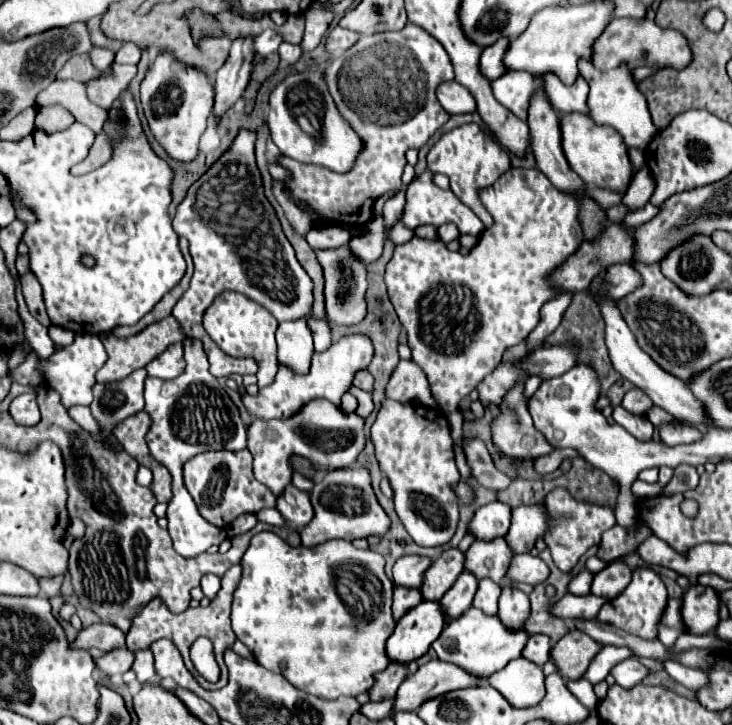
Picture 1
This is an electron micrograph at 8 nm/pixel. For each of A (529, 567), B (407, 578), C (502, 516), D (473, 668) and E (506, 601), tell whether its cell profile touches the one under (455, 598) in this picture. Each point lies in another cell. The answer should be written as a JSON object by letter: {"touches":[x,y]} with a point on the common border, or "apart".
{"A":"apart","B":"apart","C":"apart","D":{"touches":[459,616]},"E":"apart"}

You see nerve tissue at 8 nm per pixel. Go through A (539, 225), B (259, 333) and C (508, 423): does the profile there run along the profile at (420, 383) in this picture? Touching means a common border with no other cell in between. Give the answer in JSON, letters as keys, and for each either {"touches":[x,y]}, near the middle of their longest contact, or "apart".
{"A":{"touches":[426,380]},"B":"apart","C":"apart"}

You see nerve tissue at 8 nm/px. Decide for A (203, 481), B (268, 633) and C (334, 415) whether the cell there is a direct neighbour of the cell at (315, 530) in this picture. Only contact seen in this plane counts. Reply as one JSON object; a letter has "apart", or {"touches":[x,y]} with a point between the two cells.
{"A":"apart","B":{"touches":[327,541]},"C":{"touches":[335,468]}}

